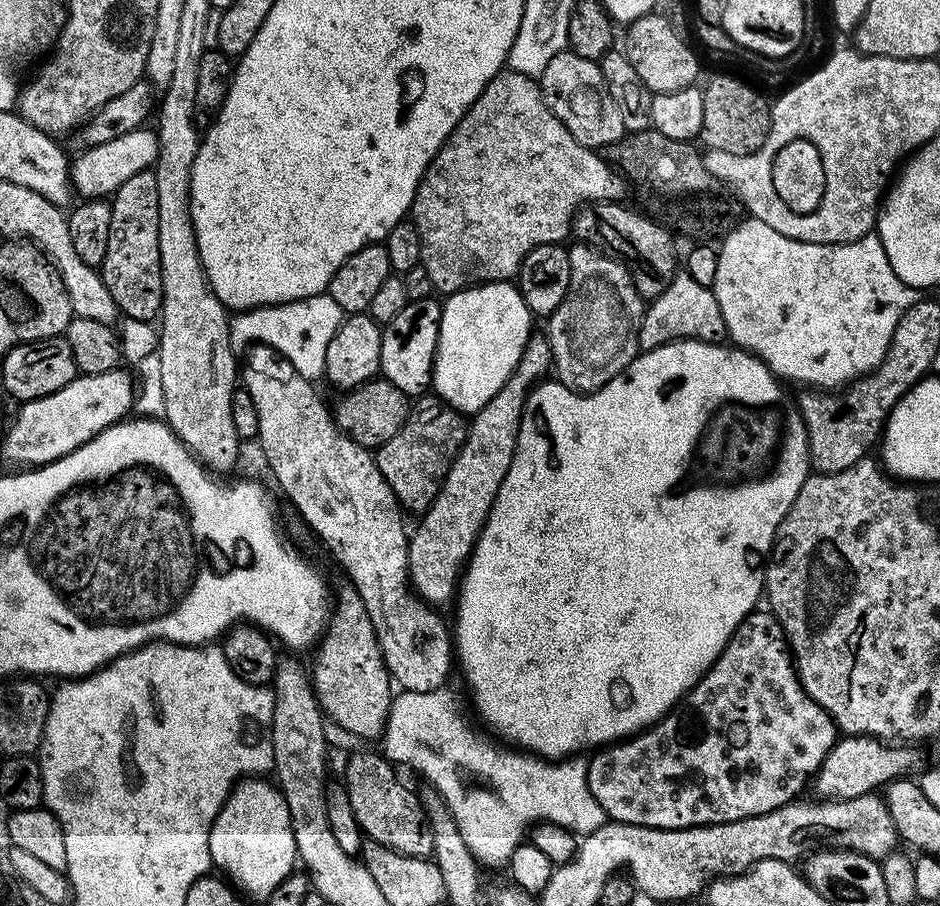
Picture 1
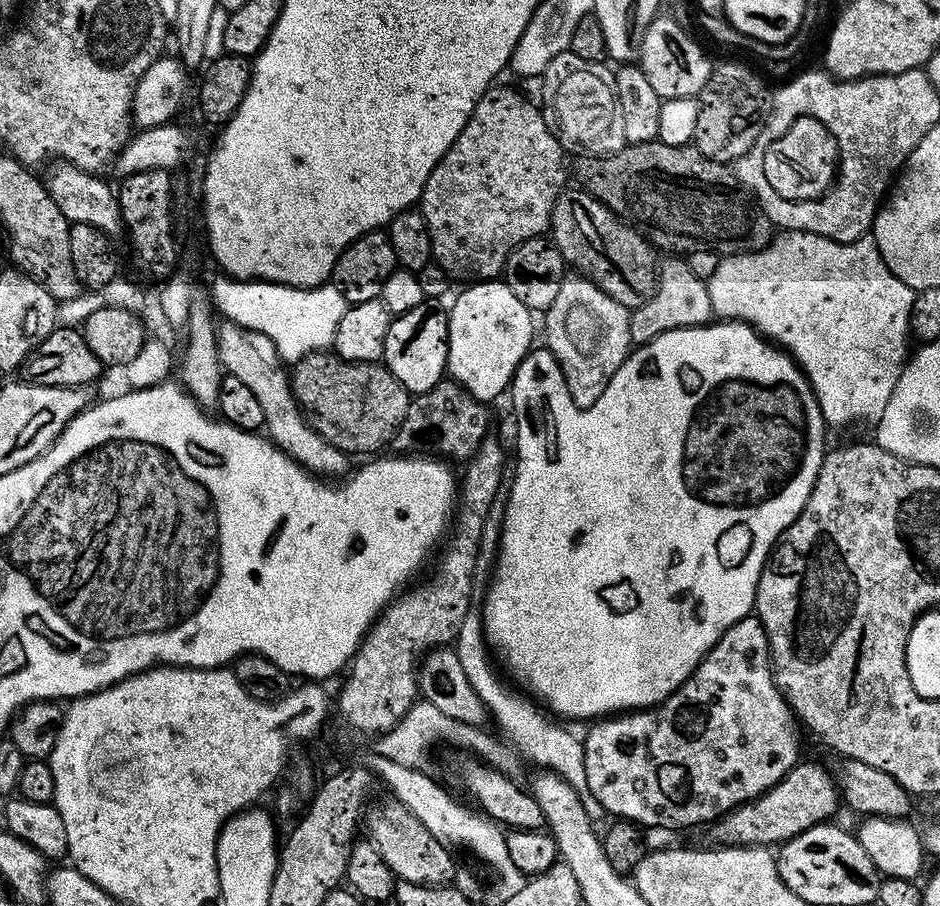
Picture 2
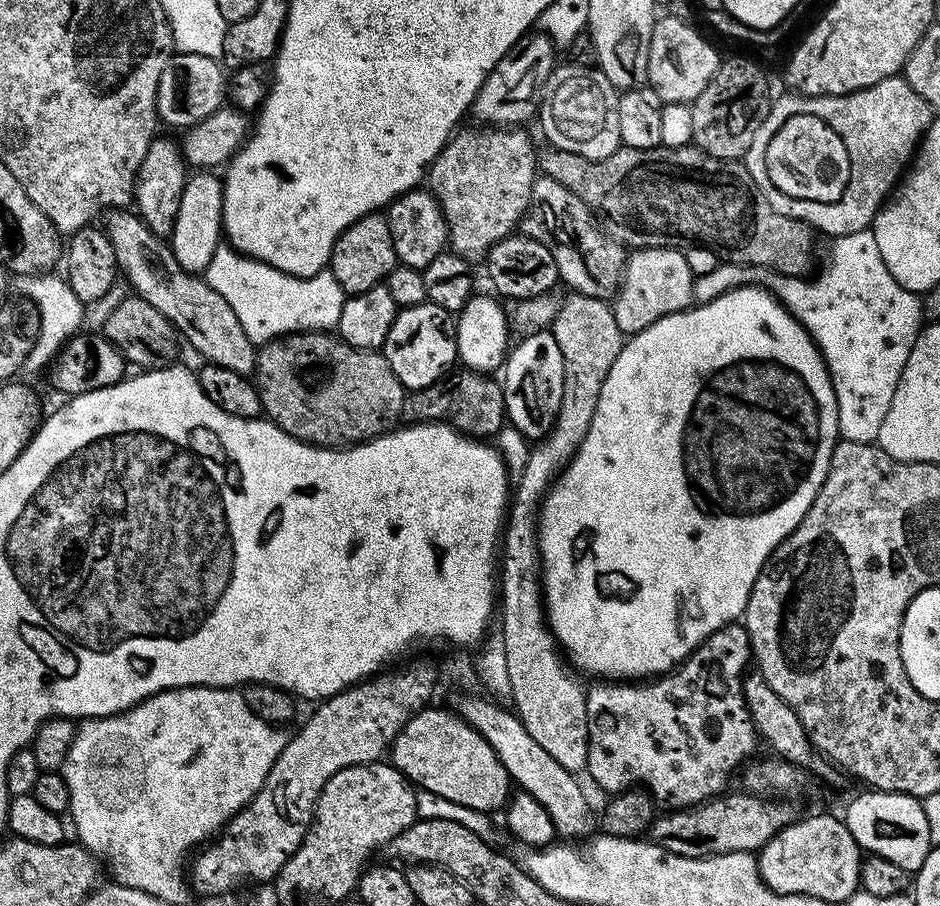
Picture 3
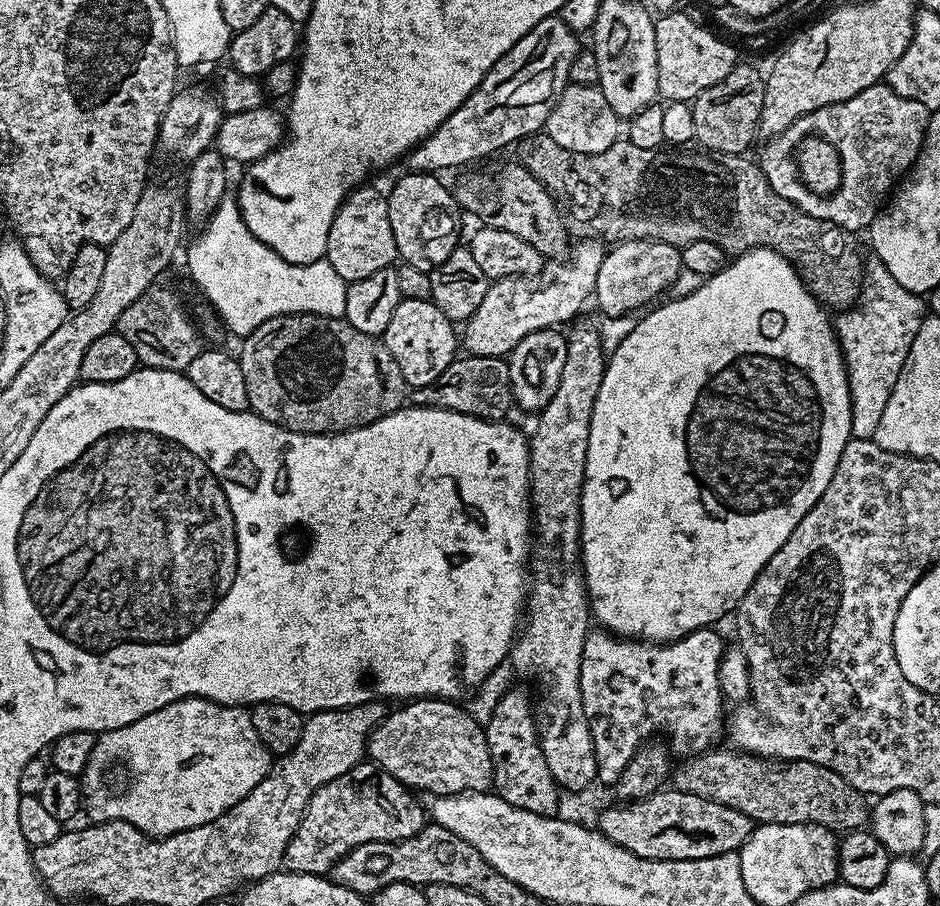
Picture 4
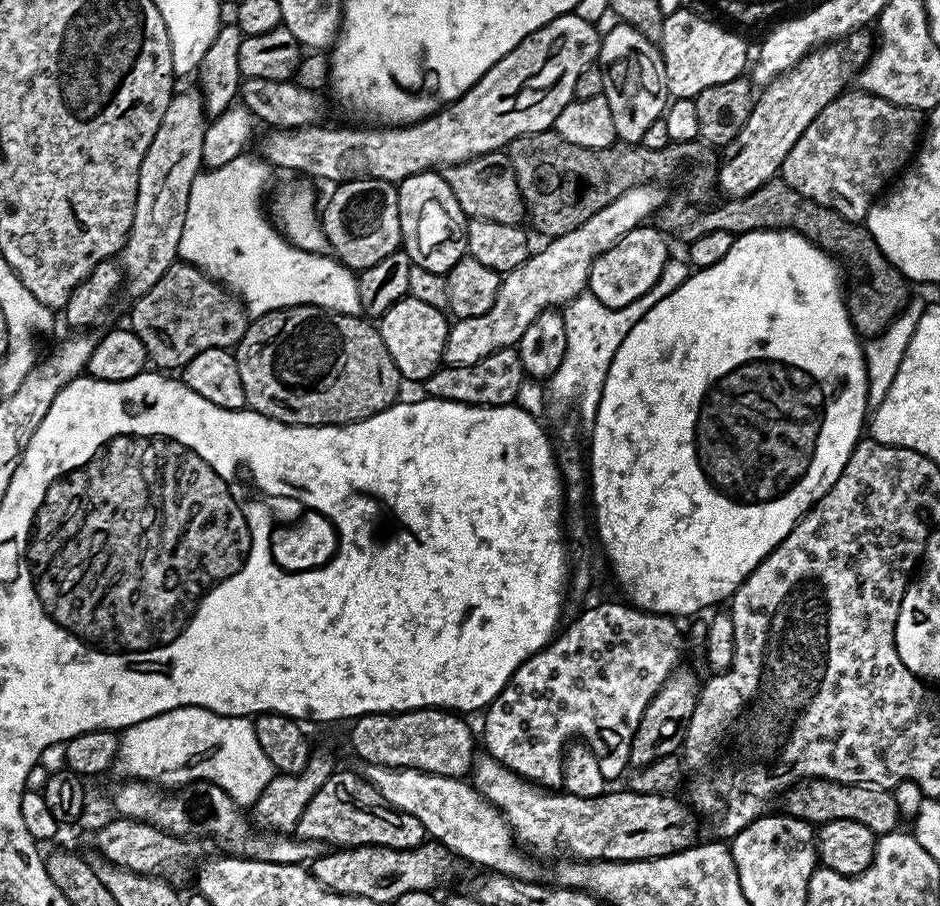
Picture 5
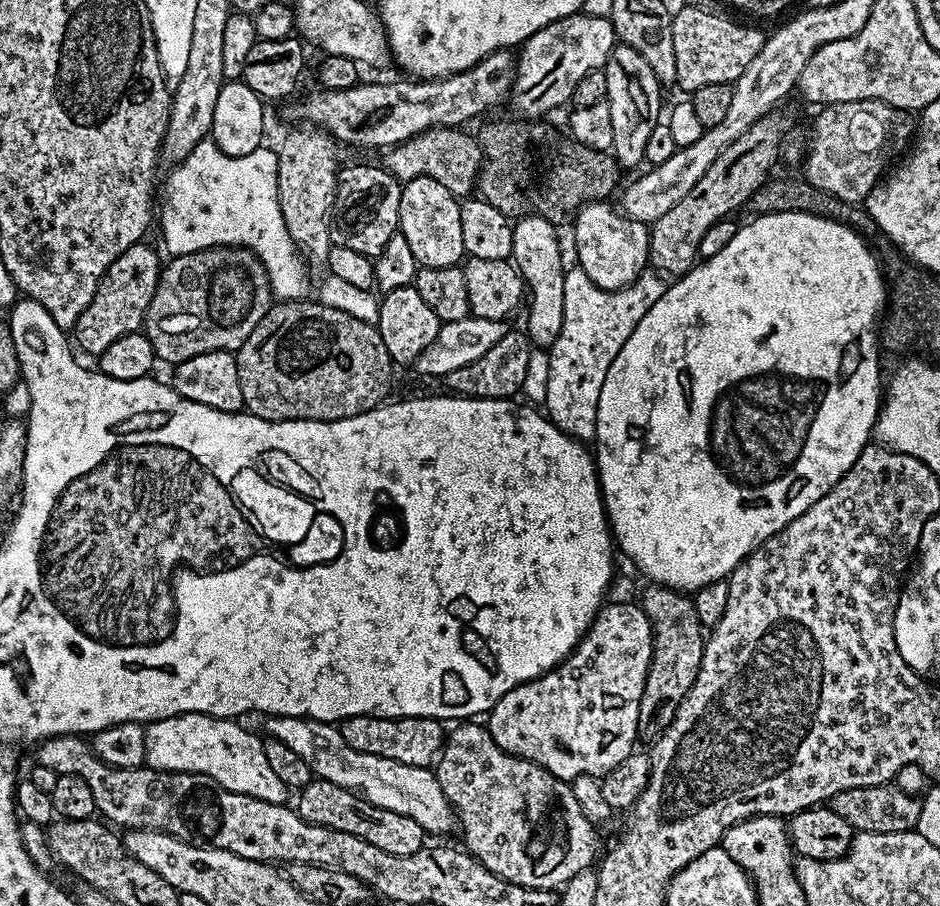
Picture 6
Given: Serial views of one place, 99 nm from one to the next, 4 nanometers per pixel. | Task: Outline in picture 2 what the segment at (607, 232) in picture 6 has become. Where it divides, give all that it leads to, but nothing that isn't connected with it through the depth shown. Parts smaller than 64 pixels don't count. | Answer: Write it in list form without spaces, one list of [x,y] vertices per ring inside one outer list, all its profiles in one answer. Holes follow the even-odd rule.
[[[668,258],[661,263],[656,278],[654,294],[641,308],[631,309],[630,338],[633,345],[650,343],[654,338],[679,328],[701,328],[713,319],[710,294],[706,281],[690,270],[687,259]]]

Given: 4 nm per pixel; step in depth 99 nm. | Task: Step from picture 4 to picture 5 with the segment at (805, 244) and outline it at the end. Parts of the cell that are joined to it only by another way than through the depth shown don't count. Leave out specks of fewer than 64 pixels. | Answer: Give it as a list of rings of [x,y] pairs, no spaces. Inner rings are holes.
[[[549,130],[538,134],[526,134],[509,144],[506,151],[516,175],[516,185],[524,199],[527,219],[529,221],[532,219],[533,226],[544,235],[544,238],[561,236],[578,226],[582,226],[582,222],[586,222],[586,218],[594,218],[594,214],[598,214],[598,210],[602,210],[602,206],[610,206],[610,202],[614,202],[614,198],[618,198],[618,194],[626,194],[626,190],[630,190],[634,186],[672,180],[676,176],[676,171],[684,163],[688,166],[696,164],[689,170],[684,185],[673,196],[671,193],[667,197],[664,207],[660,209],[658,227],[661,232],[669,237],[681,236],[684,242],[691,242],[702,234],[710,234],[710,230],[726,230],[733,234],[739,234],[741,232],[761,232],[767,228],[786,228],[790,232],[802,234],[811,244],[817,244],[822,251],[842,262],[847,271],[849,268],[854,275],[860,276],[860,281],[853,288],[851,285],[846,296],[846,303],[852,324],[861,337],[881,336],[890,326],[893,318],[904,311],[910,299],[909,281],[905,280],[901,272],[889,262],[886,254],[882,254],[882,250],[878,250],[878,242],[874,242],[872,232],[867,226],[854,220],[842,218],[842,214],[798,194],[798,190],[794,190],[783,178],[767,180],[762,186],[758,186],[758,190],[745,196],[724,198],[721,199],[721,204],[712,204],[712,188],[714,192],[718,184],[718,164],[715,159],[711,160],[706,153],[700,152],[699,146],[701,147],[696,142],[690,144],[669,142],[662,150],[650,150],[635,144],[617,142],[611,144],[609,148],[587,148],[586,146],[574,146],[574,142],[566,142],[566,138],[562,138],[555,130]]]

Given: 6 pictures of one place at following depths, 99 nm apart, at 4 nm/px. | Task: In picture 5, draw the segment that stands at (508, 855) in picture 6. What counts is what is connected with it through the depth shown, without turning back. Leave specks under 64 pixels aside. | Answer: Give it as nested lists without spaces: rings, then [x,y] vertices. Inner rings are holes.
[[[487,754],[477,755],[473,759],[470,783],[488,803],[504,815],[504,820],[512,829],[513,837],[529,853],[534,852],[538,856],[552,856],[560,847],[564,847],[569,857],[578,860],[653,860],[659,856],[681,852],[683,848],[691,848],[698,840],[697,813],[683,799],[675,800],[675,795],[672,794],[638,794],[631,790],[608,790],[604,795],[594,798],[572,796],[563,790],[549,790],[538,784],[531,784],[529,780],[514,774],[514,770],[502,766]]]

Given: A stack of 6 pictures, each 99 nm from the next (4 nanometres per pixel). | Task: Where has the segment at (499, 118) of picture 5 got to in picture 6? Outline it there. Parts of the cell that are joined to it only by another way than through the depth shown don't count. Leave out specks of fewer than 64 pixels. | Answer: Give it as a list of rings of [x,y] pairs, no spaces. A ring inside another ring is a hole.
[[[583,11],[547,24],[524,41],[514,60],[514,79],[510,93],[510,105],[517,117],[536,122],[547,112],[567,105],[574,94],[574,86],[586,78],[586,74],[599,72],[612,57],[612,49],[618,41],[611,19],[607,16],[592,17]]]

